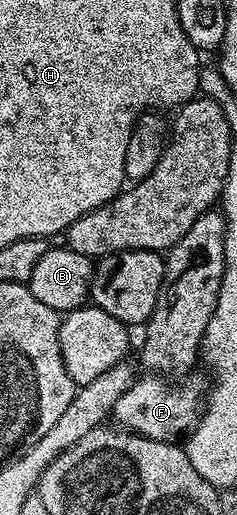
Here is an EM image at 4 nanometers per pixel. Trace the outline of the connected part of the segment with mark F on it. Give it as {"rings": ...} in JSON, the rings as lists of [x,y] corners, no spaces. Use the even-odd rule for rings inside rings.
{"rings":[[[162,377],[139,378],[129,391],[116,401],[112,419],[119,428],[133,431],[149,439],[177,440],[178,434],[189,432],[200,418],[198,395],[190,387],[173,387],[173,382]],[[118,422],[118,423],[117,423]]]}

